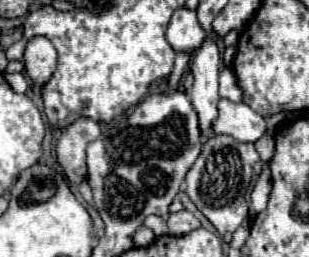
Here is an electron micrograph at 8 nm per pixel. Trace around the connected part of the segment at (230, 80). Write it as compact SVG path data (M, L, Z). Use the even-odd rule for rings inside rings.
M225 67L219 75L219 96L235 103L243 103L242 91L230 67Z

